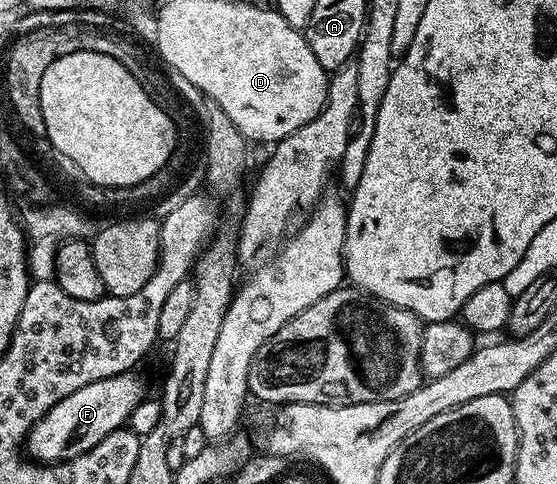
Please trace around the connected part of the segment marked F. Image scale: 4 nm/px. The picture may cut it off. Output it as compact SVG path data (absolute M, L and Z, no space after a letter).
M132 372L90 382L90 386L82 386L82 390L66 394L62 402L55 404L29 430L27 455L41 464L58 464L70 458L78 458L78 454L86 454L86 450L98 446L98 442L102 442L106 434L125 427L130 414L134 414L134 406L141 404L145 398L144 384Z

